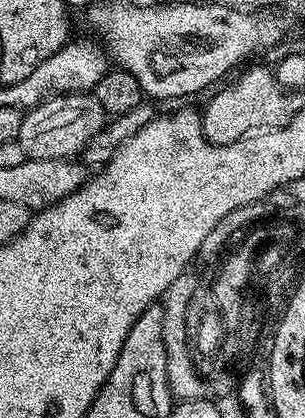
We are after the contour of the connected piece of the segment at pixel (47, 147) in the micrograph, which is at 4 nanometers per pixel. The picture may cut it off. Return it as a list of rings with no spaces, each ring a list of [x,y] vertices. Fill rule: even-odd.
[[[89,92],[68,93],[49,98],[23,116],[18,146],[29,160],[74,159],[91,139],[106,125],[108,115],[104,107]]]

